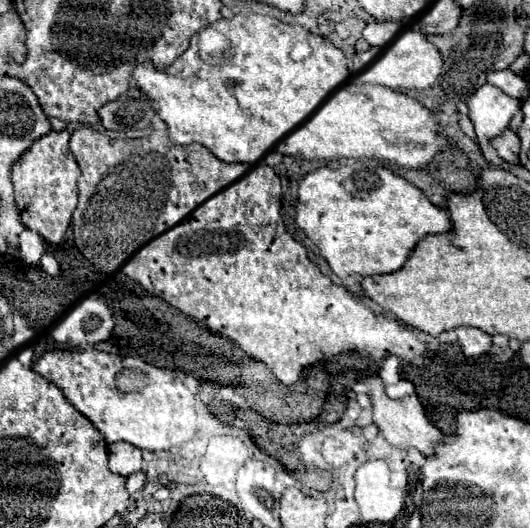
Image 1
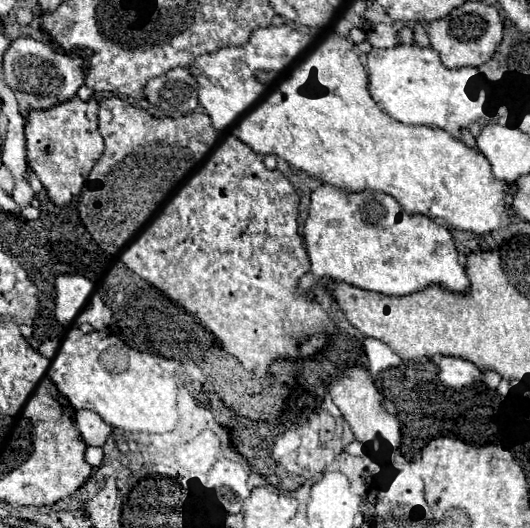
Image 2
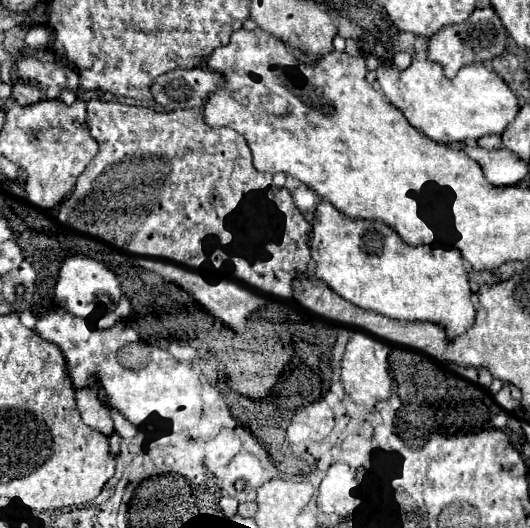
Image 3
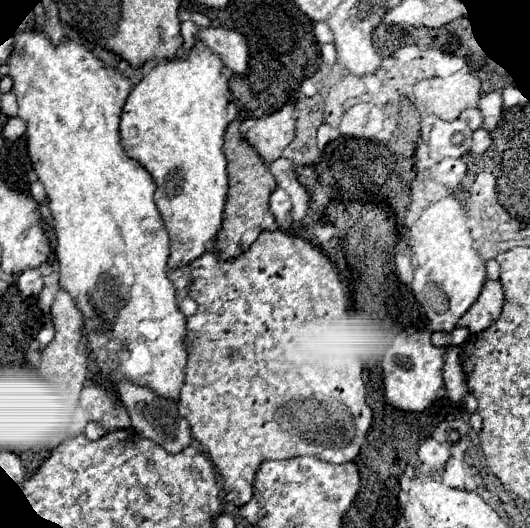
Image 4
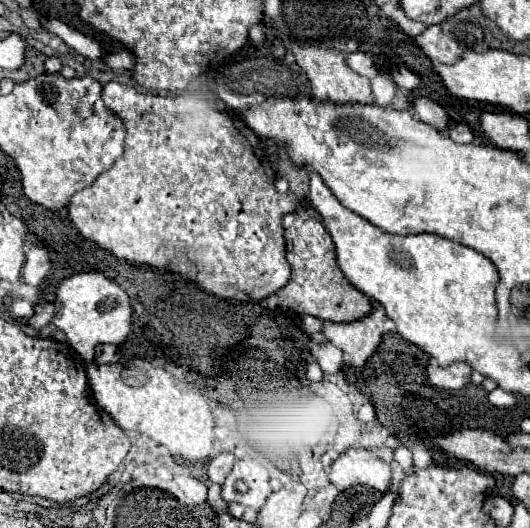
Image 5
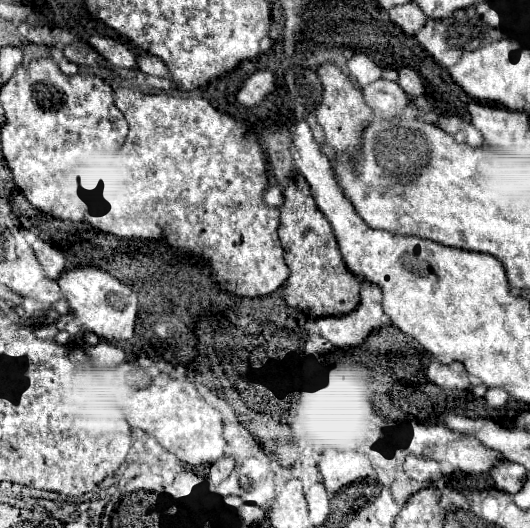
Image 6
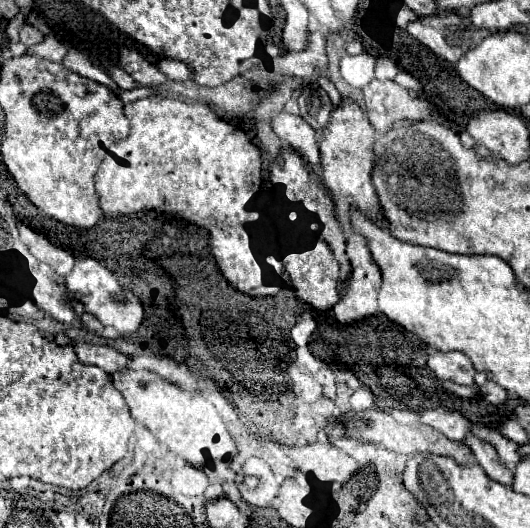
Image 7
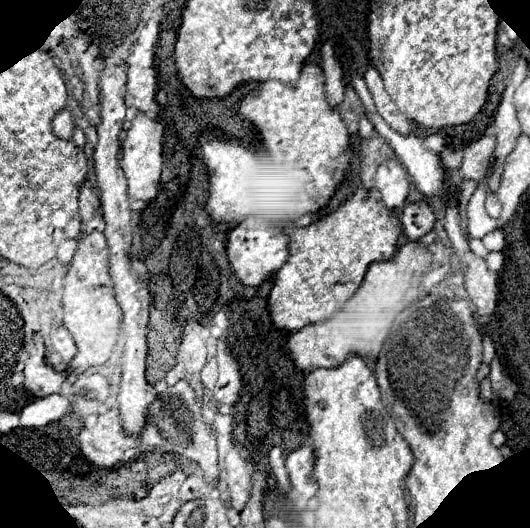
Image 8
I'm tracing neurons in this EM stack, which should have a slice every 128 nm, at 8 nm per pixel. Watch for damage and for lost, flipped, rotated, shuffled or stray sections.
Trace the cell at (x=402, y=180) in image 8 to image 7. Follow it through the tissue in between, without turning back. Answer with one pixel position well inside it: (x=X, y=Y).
(x=292, y=129)

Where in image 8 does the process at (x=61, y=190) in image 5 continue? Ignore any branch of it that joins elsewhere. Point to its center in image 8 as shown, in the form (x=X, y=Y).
(x=256, y=22)

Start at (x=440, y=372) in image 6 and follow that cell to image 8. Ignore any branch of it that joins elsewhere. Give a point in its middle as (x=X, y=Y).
(x=299, y=466)

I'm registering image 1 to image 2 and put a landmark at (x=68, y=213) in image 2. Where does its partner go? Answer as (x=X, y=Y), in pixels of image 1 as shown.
(x=59, y=246)

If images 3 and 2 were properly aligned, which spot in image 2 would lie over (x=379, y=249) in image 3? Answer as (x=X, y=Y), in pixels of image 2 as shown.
(x=379, y=233)

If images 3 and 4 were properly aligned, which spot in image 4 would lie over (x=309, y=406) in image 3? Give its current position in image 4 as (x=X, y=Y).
(x=360, y=136)

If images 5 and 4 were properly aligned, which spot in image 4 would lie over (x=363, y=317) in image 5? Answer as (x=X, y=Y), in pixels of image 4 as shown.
(x=243, y=155)

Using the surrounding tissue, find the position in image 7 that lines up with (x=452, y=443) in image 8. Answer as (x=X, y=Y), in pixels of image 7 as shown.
(x=521, y=223)

